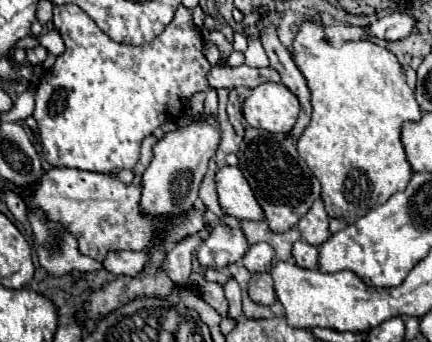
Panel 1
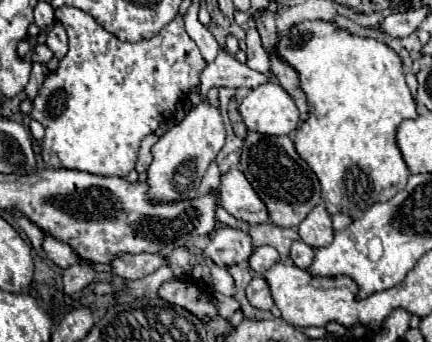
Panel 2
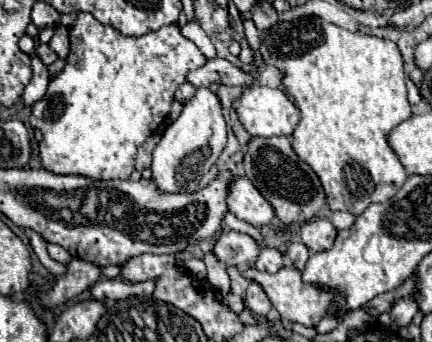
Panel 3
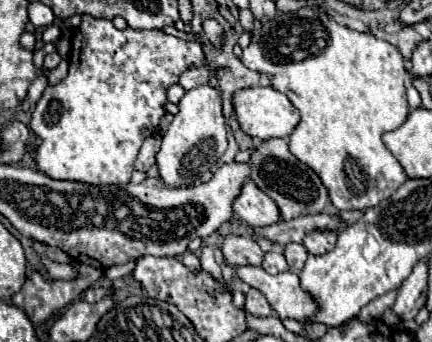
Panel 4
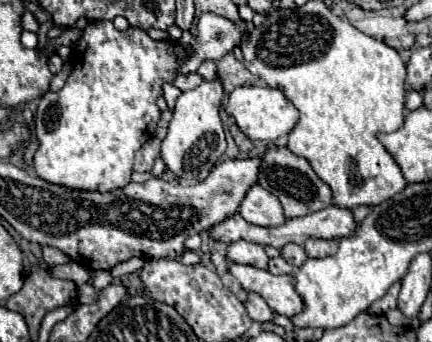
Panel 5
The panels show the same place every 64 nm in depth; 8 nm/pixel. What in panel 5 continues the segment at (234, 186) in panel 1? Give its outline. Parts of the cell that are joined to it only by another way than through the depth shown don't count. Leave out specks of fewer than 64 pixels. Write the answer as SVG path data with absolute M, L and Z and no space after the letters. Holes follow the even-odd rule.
M254 184L248 190L238 212L246 222L256 226L280 226L286 220L280 200L276 200L276 196L272 196L268 190L260 188L260 184Z

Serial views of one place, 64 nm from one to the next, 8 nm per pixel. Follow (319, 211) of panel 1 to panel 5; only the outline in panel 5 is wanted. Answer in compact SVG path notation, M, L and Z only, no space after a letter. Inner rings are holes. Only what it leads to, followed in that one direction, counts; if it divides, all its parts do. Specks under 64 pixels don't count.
M308 240L304 250L310 258L326 258L338 252L338 240Z

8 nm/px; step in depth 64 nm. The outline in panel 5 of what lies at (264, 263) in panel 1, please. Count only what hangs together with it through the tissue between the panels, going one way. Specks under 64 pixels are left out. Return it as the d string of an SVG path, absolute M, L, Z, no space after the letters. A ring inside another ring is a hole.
M272 258L268 272L272 272L272 274L292 274L292 266L284 258Z

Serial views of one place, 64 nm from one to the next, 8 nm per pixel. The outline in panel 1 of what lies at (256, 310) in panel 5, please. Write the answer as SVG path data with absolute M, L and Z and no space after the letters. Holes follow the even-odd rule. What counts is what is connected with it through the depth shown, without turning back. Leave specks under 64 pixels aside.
M268 272L252 276L252 280L248 284L248 296L250 296L252 302L262 304L262 306L272 306L276 302L272 278L270 278Z

